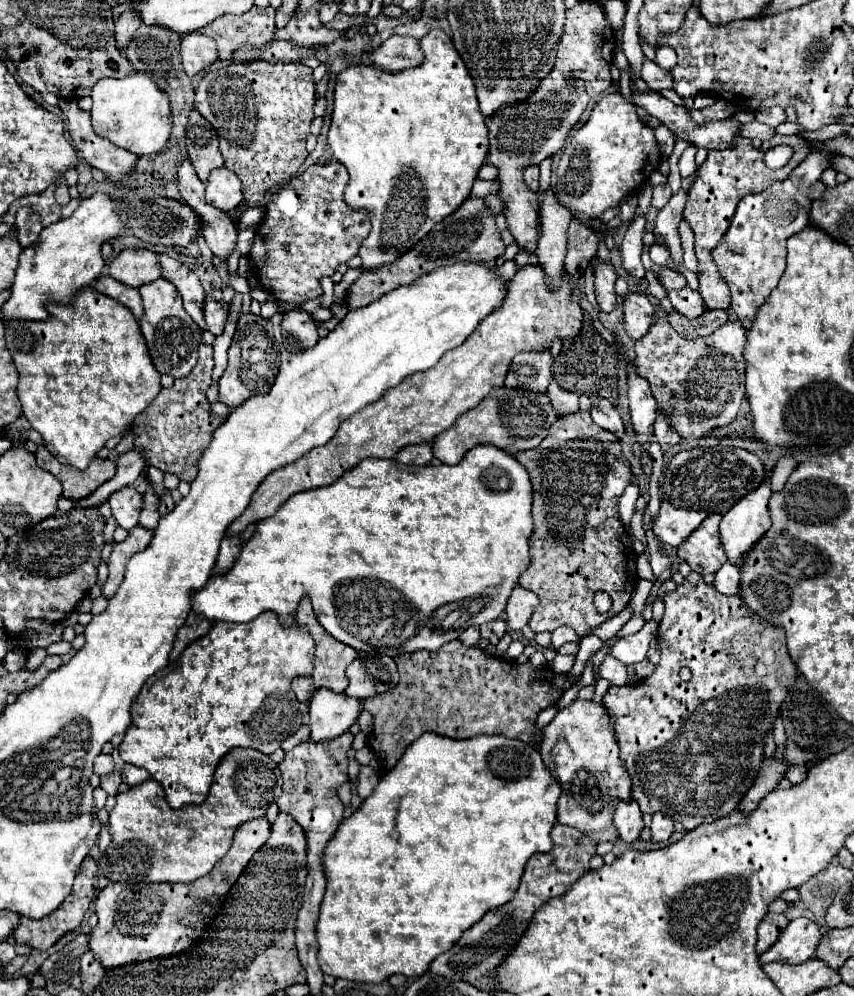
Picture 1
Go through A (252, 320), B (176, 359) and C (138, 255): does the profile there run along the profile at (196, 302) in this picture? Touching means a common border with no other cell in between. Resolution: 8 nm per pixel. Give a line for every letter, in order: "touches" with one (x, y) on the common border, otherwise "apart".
A: apart
B: touches (182, 302)
C: touches (158, 264)

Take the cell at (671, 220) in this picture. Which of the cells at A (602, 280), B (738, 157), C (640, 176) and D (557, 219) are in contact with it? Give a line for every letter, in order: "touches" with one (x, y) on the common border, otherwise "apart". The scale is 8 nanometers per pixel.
A: apart
B: touches (684, 206)
C: apart
D: apart

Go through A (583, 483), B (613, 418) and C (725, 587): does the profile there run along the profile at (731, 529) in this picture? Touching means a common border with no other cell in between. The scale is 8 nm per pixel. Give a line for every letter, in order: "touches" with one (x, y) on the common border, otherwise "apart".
A: apart
B: apart
C: touches (733, 563)

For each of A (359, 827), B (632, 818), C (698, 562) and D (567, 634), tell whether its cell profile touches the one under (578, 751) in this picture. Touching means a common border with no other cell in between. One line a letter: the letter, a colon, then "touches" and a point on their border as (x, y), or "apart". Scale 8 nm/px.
A: touches (554, 779)
B: touches (613, 814)
C: apart
D: apart

